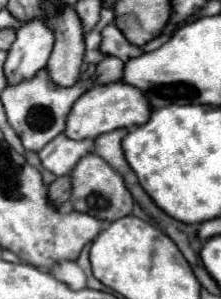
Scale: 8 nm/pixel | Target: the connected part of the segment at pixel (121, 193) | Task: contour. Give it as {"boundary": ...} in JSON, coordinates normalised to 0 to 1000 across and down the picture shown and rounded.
{"boundary":[[[439,515],[376,522],[321,575],[321,689],[348,709],[385,709],[457,742],[538,736],[602,702],[602,662],[557,615],[557,595]]]}

